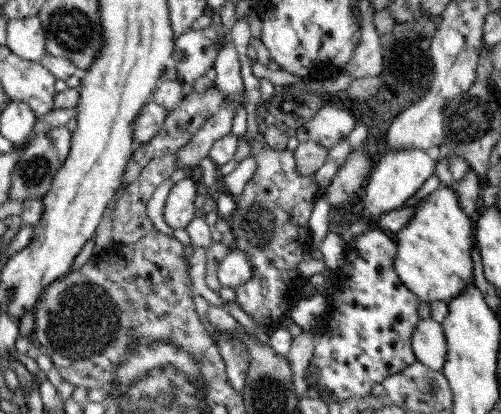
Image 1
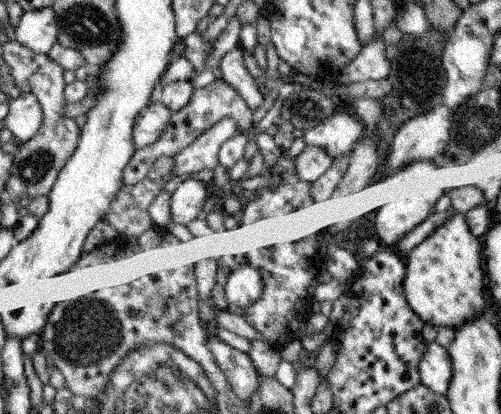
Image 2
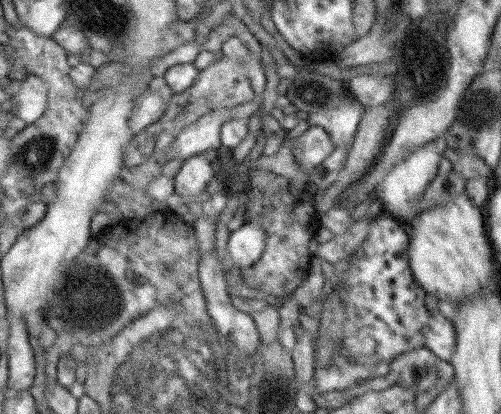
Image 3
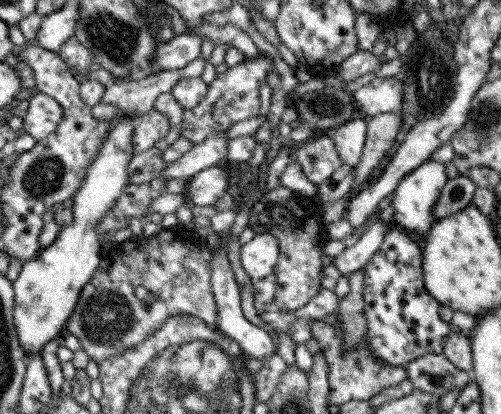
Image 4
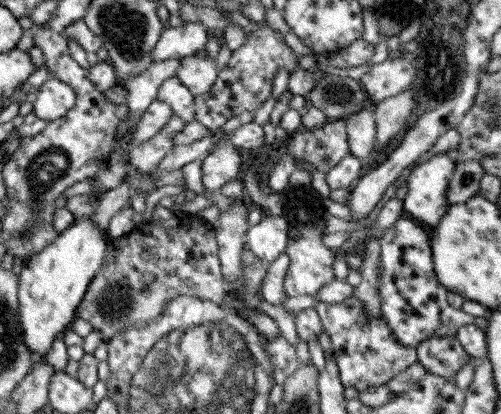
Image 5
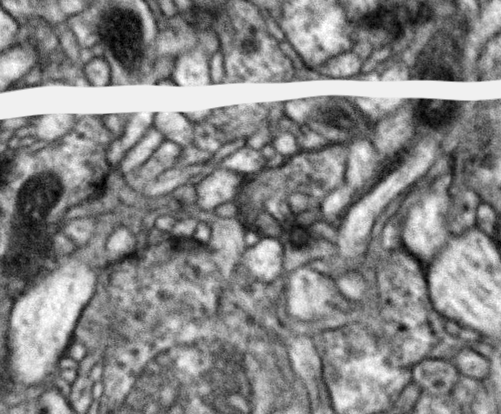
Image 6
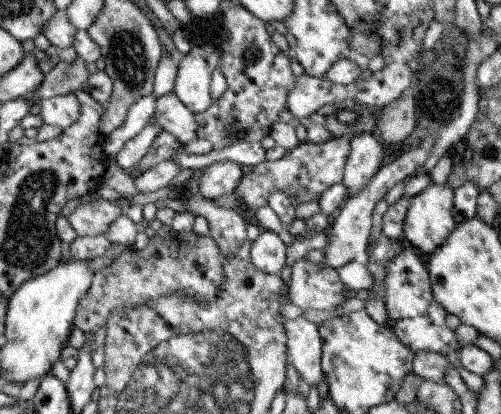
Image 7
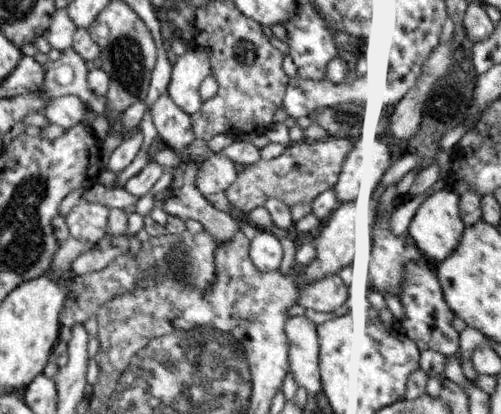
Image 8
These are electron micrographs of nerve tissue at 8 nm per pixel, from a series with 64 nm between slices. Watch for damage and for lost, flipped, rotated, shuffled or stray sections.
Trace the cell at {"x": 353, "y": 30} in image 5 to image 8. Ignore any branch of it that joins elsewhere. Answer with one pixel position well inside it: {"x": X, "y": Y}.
{"x": 311, "y": 46}

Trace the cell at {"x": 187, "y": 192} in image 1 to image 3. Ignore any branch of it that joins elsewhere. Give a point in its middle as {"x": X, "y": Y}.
{"x": 196, "y": 173}

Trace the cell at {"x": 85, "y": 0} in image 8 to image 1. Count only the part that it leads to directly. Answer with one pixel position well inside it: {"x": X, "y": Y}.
{"x": 25, "y": 36}

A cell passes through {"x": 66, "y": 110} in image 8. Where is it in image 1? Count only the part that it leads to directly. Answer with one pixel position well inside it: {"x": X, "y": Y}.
{"x": 17, "y": 121}

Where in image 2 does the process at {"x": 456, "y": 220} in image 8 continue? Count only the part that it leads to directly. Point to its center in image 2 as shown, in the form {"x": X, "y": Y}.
{"x": 402, "y": 212}

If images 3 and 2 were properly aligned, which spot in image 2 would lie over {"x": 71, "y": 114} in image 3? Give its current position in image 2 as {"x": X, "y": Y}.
{"x": 67, "y": 131}

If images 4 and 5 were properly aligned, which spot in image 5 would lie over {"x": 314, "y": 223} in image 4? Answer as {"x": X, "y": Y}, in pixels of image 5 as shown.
{"x": 321, "y": 208}

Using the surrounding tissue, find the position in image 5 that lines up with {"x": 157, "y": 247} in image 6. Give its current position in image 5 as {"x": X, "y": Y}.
{"x": 164, "y": 224}

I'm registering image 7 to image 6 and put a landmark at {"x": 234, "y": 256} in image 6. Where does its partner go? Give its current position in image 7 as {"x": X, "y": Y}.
{"x": 234, "y": 249}

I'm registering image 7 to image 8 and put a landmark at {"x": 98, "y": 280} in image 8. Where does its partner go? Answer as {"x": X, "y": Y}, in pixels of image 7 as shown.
{"x": 109, "y": 281}

